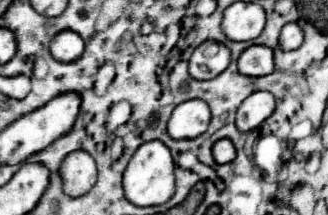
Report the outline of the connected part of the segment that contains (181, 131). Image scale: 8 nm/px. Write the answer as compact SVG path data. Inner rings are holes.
M188 100L174 108L170 122L168 122L168 134L174 140L186 140L196 138L202 132L206 132L210 124L210 108L202 100Z

